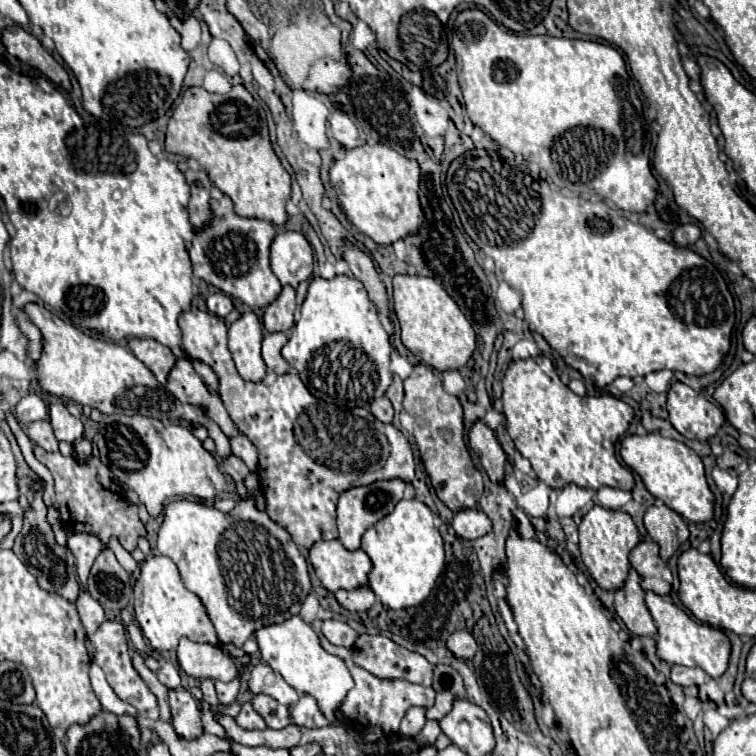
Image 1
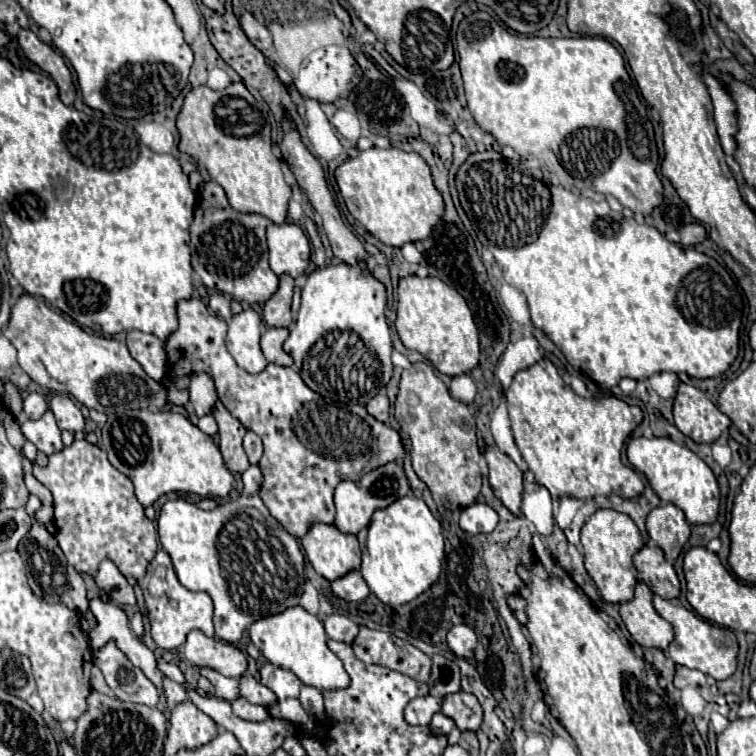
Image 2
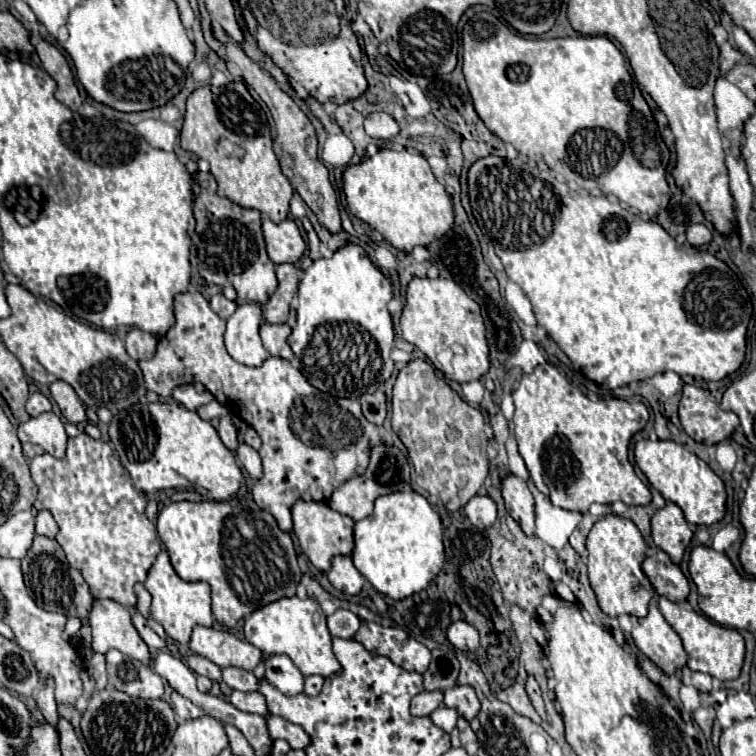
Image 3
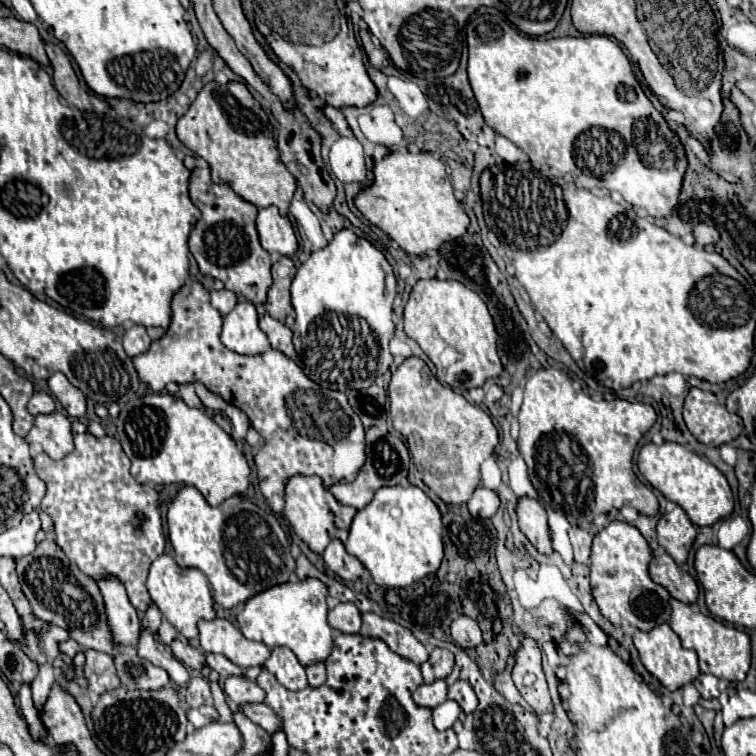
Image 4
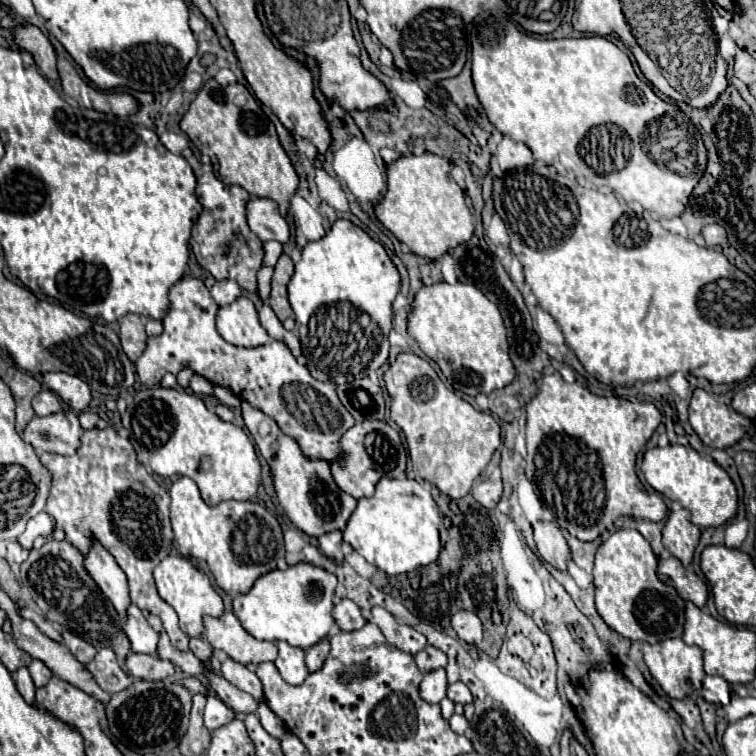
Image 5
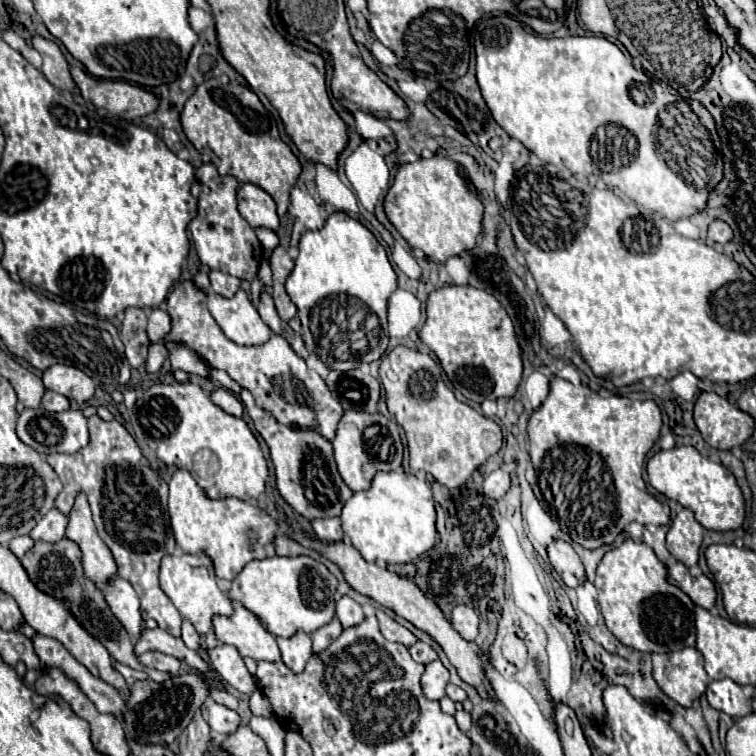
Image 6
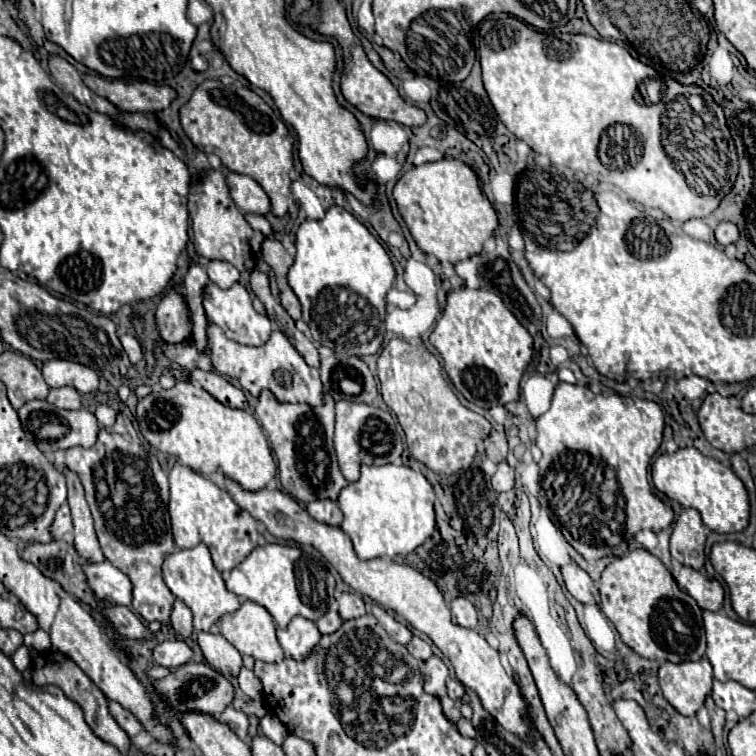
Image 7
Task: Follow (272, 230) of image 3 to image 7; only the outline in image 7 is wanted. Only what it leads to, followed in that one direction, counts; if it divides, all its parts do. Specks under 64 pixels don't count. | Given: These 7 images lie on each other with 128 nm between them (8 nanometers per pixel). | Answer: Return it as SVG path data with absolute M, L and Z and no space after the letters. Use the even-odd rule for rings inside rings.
M228 172L226 184L230 188L232 200L242 212L252 212L262 216L270 212L270 198L254 178L246 174L238 174L238 172Z

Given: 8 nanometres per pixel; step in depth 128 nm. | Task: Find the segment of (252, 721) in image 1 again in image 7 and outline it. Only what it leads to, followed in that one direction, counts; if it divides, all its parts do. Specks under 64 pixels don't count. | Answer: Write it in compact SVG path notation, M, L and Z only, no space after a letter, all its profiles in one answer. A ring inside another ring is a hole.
M198 632L198 644L206 662L212 664L212 668L224 672L224 676L228 678L238 676L242 668L242 654L222 634Z

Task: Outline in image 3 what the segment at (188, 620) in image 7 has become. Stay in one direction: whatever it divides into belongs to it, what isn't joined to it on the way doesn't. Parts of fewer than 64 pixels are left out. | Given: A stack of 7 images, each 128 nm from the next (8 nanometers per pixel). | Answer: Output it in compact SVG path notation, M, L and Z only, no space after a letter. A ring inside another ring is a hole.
M226 666L222 668L222 680L232 688L232 690L242 690L242 692L252 692L258 690L258 680L252 672L242 670L242 668L234 668L234 666Z

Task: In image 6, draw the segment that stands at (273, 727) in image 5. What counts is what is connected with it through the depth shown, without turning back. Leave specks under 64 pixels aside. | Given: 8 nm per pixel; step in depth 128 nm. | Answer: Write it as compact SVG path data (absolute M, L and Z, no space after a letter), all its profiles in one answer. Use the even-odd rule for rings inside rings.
M260 690L252 692L252 696L250 696L250 710L256 716L272 716L272 706L268 704L268 698Z

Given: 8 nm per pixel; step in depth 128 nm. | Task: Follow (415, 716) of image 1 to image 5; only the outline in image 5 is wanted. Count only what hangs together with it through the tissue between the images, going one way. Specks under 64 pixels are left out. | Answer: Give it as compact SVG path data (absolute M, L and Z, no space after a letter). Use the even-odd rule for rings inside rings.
M438 668L432 670L428 674L424 674L422 682L420 682L420 696L426 702L440 702L446 696L446 688L448 688L448 680L446 680L446 670Z

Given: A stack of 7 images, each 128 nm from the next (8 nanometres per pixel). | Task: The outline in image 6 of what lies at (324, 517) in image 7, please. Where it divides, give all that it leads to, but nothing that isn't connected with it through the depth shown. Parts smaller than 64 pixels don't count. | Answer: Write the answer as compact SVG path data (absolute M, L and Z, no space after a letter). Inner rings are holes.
M316 518L312 520L312 530L316 532L316 536L320 536L322 540L342 540L342 526L340 526L340 518Z

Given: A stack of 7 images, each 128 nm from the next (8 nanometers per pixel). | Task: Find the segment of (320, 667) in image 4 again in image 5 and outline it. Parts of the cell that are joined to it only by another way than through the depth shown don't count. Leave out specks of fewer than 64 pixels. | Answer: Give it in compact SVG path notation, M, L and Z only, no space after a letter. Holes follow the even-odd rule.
M322 638L318 644L308 648L308 652L306 652L306 666L308 666L308 670L314 672L316 668L320 668L320 664L324 664L328 652L330 652L330 640L328 638Z

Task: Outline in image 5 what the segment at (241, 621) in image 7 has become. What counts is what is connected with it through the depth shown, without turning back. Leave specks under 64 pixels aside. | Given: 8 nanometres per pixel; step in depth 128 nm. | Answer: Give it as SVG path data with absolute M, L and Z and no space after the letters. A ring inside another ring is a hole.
M226 610L220 618L204 616L204 628L210 646L226 652L240 664L260 664L266 660L276 660L276 644L268 640L256 640L244 630L238 616L230 610Z

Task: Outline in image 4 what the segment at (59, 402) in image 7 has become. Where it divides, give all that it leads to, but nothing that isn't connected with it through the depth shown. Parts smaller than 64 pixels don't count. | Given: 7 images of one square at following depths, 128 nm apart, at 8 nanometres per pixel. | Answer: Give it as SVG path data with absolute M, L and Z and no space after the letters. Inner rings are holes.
M36 392L30 402L28 402L28 410L32 416L38 416L38 414L50 414L54 410L54 400L52 396L48 396L46 392Z

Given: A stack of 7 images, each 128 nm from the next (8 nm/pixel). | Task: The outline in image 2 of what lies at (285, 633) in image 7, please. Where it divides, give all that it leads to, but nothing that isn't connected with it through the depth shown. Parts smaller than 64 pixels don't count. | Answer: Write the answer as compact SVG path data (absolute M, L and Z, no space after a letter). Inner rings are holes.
M264 664L260 668L260 682L268 686L280 700L298 698L300 688L302 688L300 678L292 670L286 670L274 664Z

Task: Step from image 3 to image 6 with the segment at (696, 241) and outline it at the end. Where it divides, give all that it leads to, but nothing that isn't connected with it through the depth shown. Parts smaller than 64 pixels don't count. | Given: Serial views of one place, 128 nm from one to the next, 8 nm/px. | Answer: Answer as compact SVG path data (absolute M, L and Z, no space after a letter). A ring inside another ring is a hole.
M714 220L714 222L710 224L710 228L708 228L708 238L714 240L714 242L718 242L718 244L730 242L732 236L734 236L734 234L732 234L732 228L730 228L726 222L722 222L722 220Z

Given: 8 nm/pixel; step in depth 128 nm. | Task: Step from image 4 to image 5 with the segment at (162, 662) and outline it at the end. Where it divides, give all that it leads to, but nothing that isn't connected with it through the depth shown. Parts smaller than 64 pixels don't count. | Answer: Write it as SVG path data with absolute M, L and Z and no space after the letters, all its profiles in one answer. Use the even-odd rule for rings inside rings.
M130 604L124 614L124 632L130 638L134 652L154 656L156 644L158 644L158 634L150 628L142 610L136 604Z

